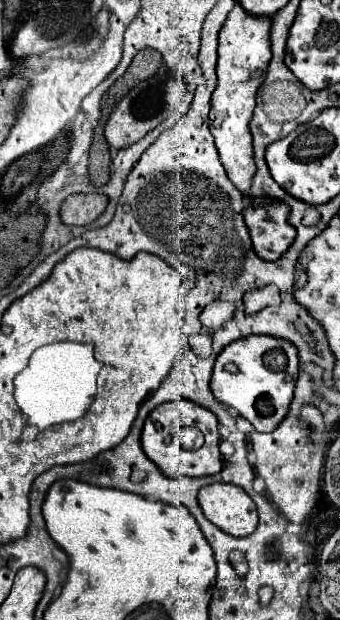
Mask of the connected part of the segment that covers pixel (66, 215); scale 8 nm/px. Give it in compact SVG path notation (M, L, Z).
M72 194L60 206L62 224L86 226L94 222L106 208L108 198L104 194Z

